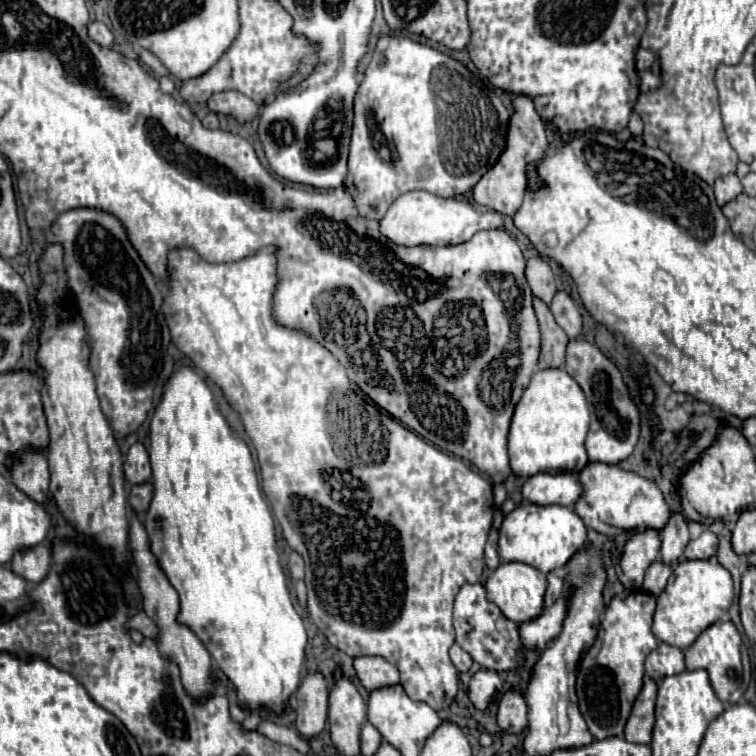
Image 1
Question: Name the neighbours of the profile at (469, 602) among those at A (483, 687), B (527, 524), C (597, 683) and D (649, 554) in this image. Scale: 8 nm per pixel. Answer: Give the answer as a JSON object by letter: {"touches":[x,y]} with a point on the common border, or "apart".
{"A":{"touches":[490,669]},"B":"apart","C":"apart","D":"apart"}

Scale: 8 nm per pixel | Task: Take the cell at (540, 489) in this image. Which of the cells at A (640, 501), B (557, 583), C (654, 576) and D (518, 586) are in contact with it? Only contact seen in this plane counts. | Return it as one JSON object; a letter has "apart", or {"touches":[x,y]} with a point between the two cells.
{"A":{"touches":[583,488]},"B":"apart","C":"apart","D":"apart"}

